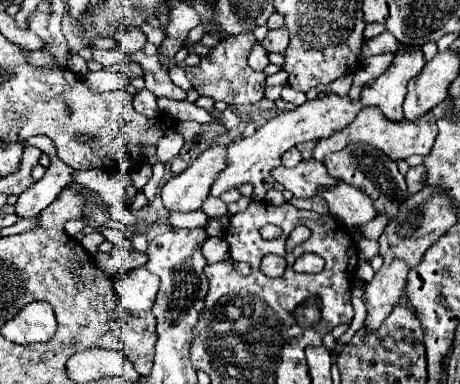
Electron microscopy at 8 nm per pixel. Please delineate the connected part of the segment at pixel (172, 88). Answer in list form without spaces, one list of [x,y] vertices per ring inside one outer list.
[[[125,52],[125,56],[141,66],[141,70],[145,72],[145,88],[149,92],[153,92],[155,96],[165,96],[165,98],[173,98],[173,100],[185,100],[187,94],[171,82],[167,72],[161,70],[157,56],[147,56],[143,52],[133,52],[133,54]]]

